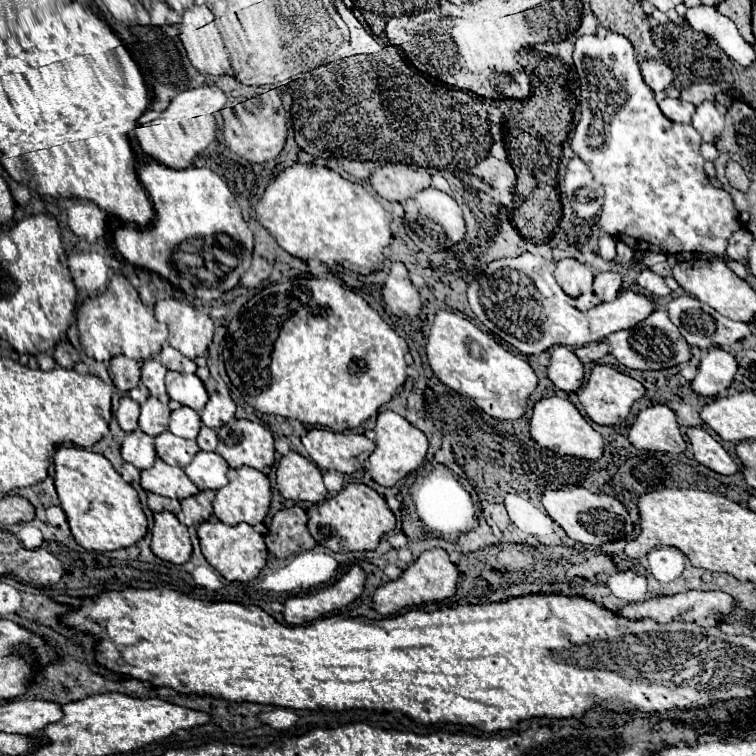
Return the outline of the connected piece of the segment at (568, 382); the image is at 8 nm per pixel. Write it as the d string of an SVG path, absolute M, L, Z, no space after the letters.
M554 346L548 366L548 378L564 392L576 392L584 380L584 366L566 346Z

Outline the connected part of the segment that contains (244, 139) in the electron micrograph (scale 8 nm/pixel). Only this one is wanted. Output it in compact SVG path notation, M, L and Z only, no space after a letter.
M266 90L256 96L230 96L228 104L222 108L224 118L224 138L228 148L242 156L248 162L268 162L274 160L282 148L287 137L287 112L282 108L282 100L276 90Z

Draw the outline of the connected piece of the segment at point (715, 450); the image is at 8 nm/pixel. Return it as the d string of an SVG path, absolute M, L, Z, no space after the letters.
M688 428L686 436L688 436L690 444L692 444L694 458L702 466L706 466L706 468L710 468L710 470L714 470L718 474L724 474L724 476L736 474L736 470L738 470L736 462L720 446L720 442L716 442L706 430L702 430L702 428Z

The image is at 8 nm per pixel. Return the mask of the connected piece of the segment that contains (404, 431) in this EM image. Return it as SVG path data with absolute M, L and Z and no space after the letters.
M380 412L376 422L376 450L364 462L364 468L380 486L394 486L406 474L414 472L428 452L428 440L424 432L414 428L408 420L398 416L396 412Z

